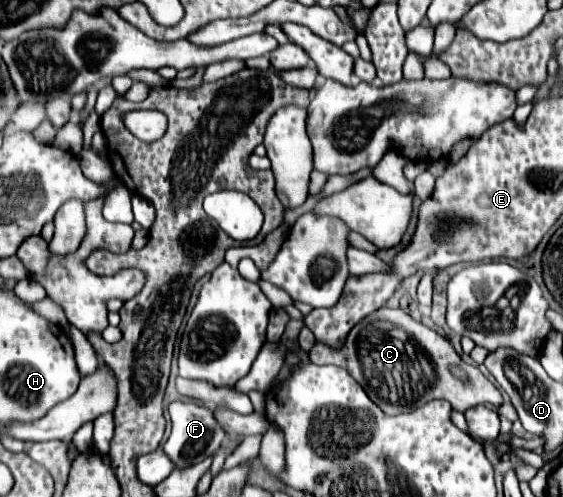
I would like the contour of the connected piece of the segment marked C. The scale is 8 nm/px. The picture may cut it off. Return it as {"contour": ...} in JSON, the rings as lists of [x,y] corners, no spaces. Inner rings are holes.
{"contour":[[[380,308],[366,318],[362,318],[346,338],[344,348],[334,350],[320,342],[310,350],[310,360],[318,366],[334,364],[350,372],[350,376],[364,388],[372,402],[376,402],[386,414],[402,414],[402,406],[414,408],[430,400],[448,400],[454,410],[466,412],[476,404],[494,404],[500,406],[500,390],[486,380],[486,376],[472,364],[466,364],[448,338],[430,330],[428,326],[416,322],[404,310]],[[452,366],[458,366],[466,372],[466,382],[450,372]]]}

